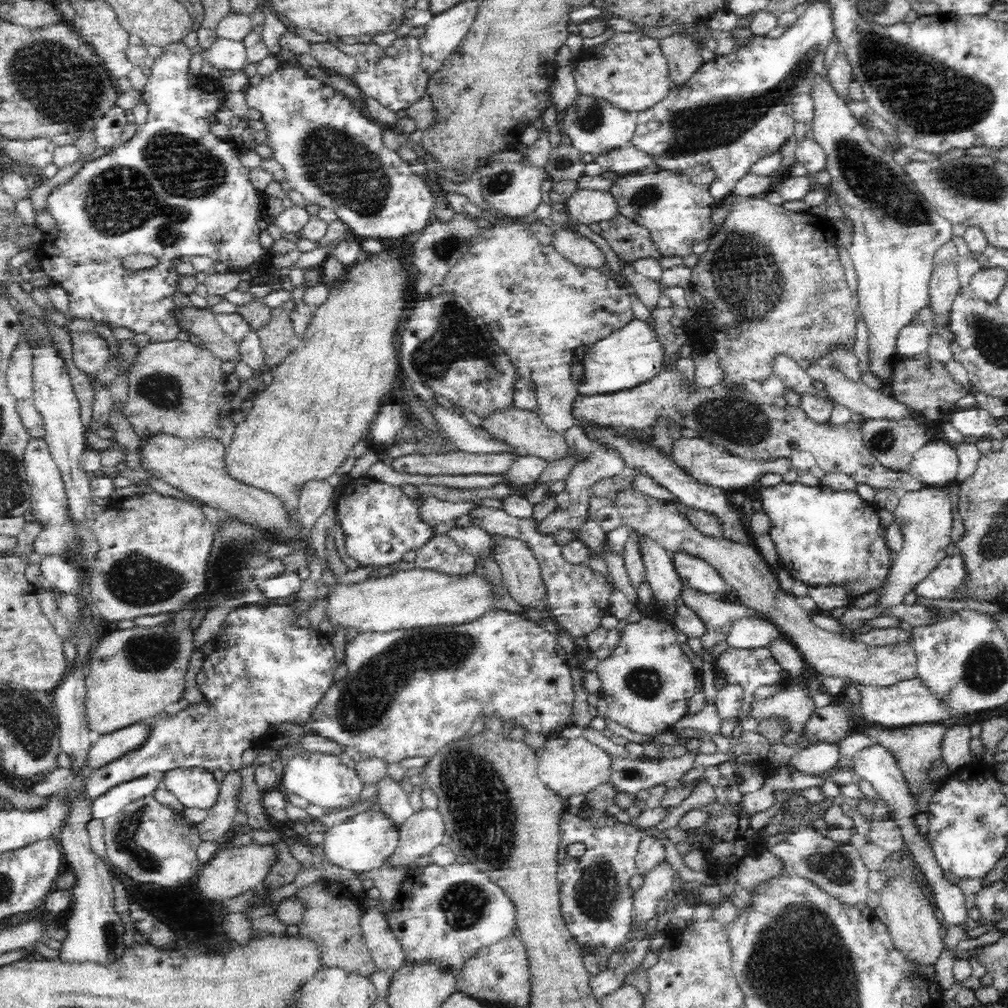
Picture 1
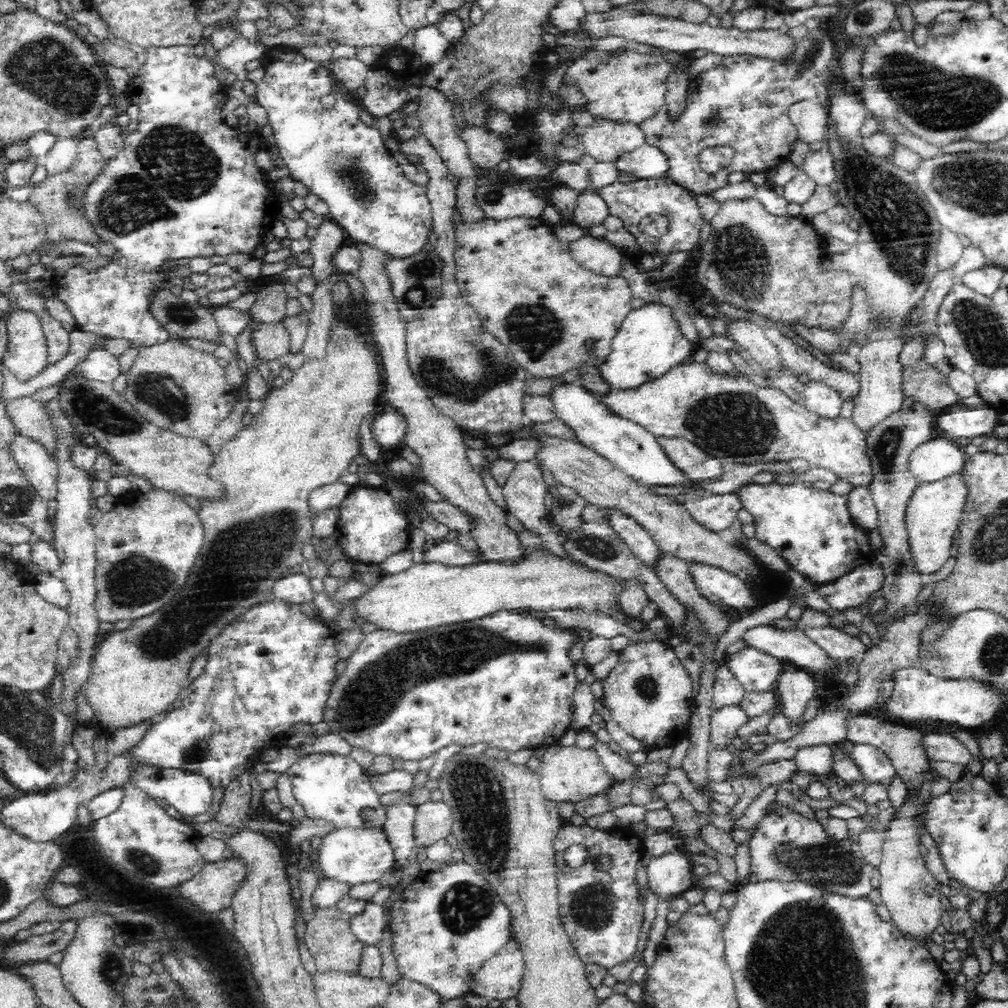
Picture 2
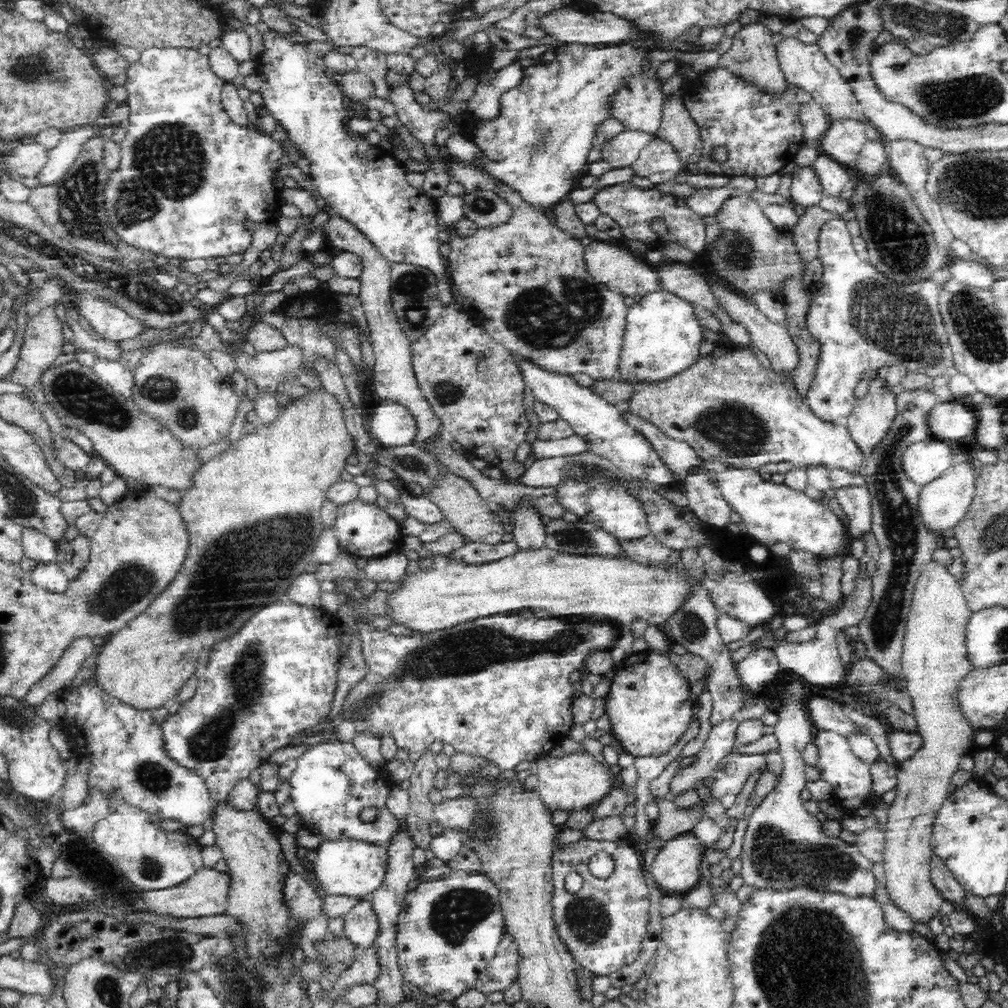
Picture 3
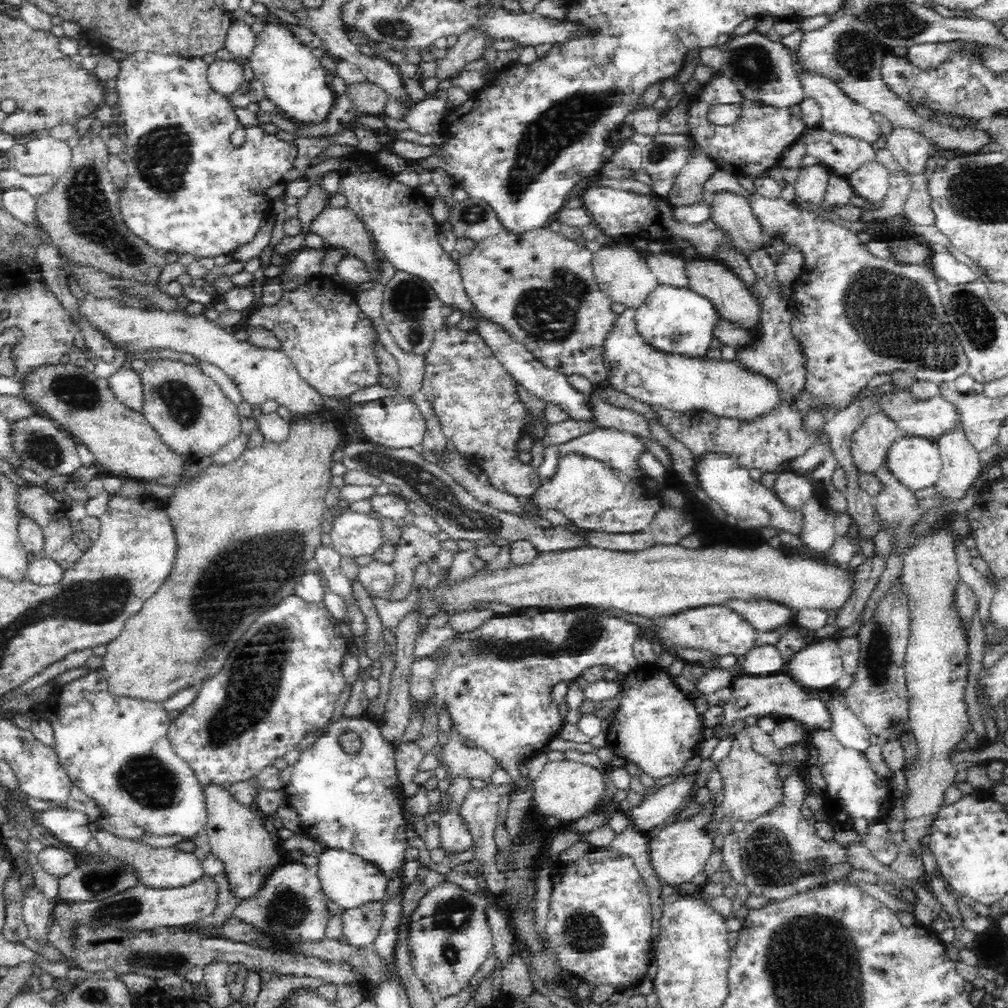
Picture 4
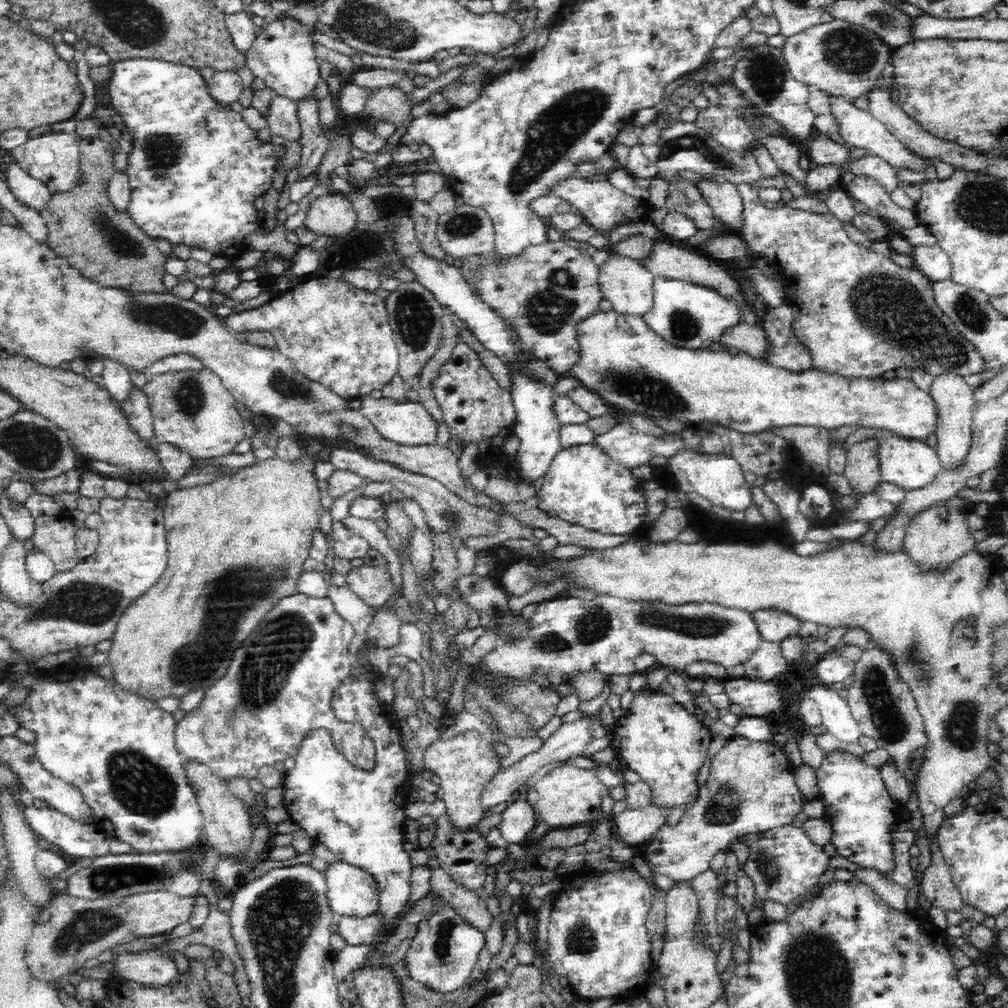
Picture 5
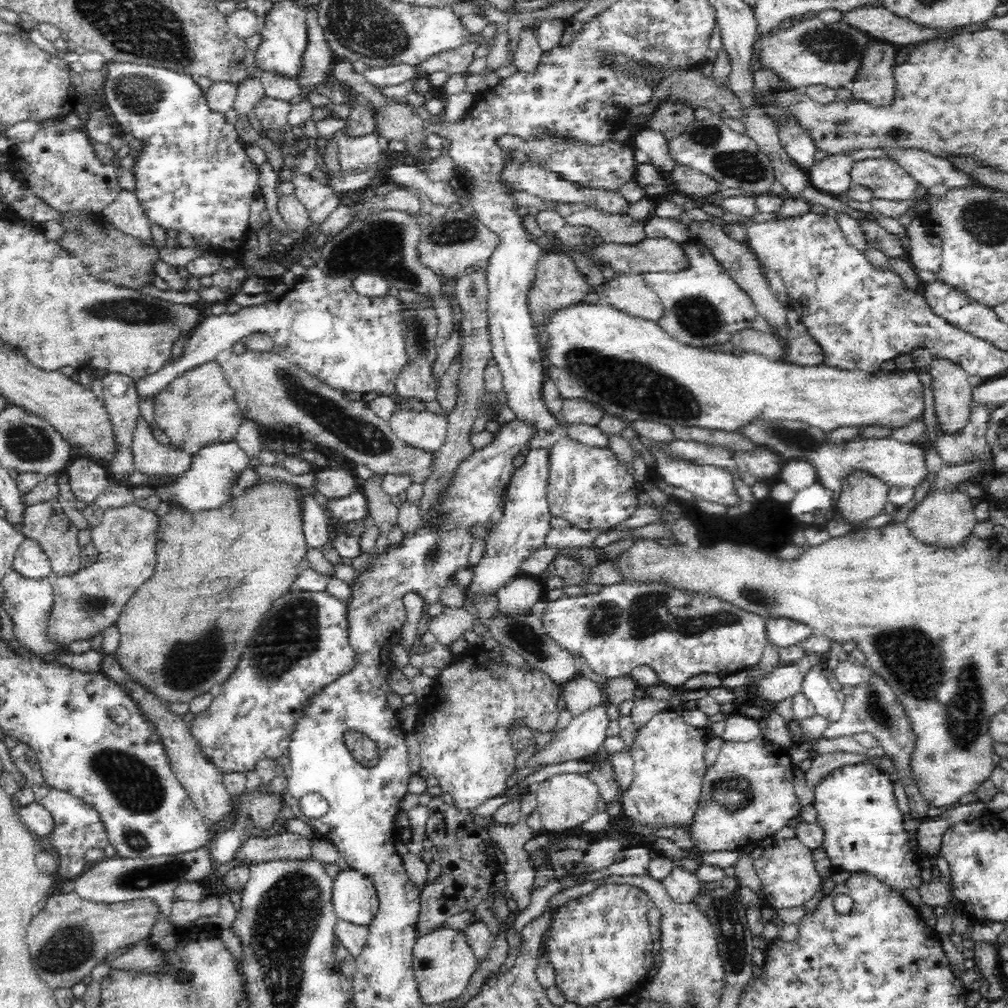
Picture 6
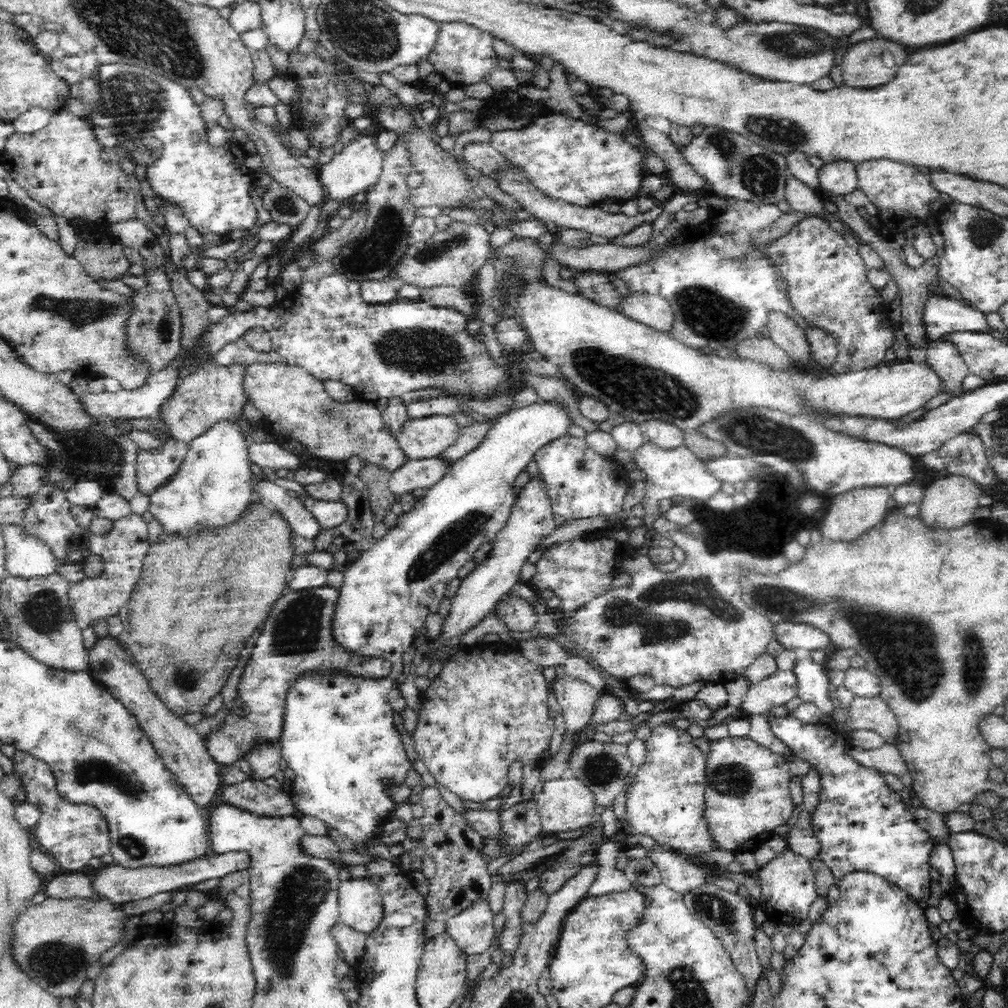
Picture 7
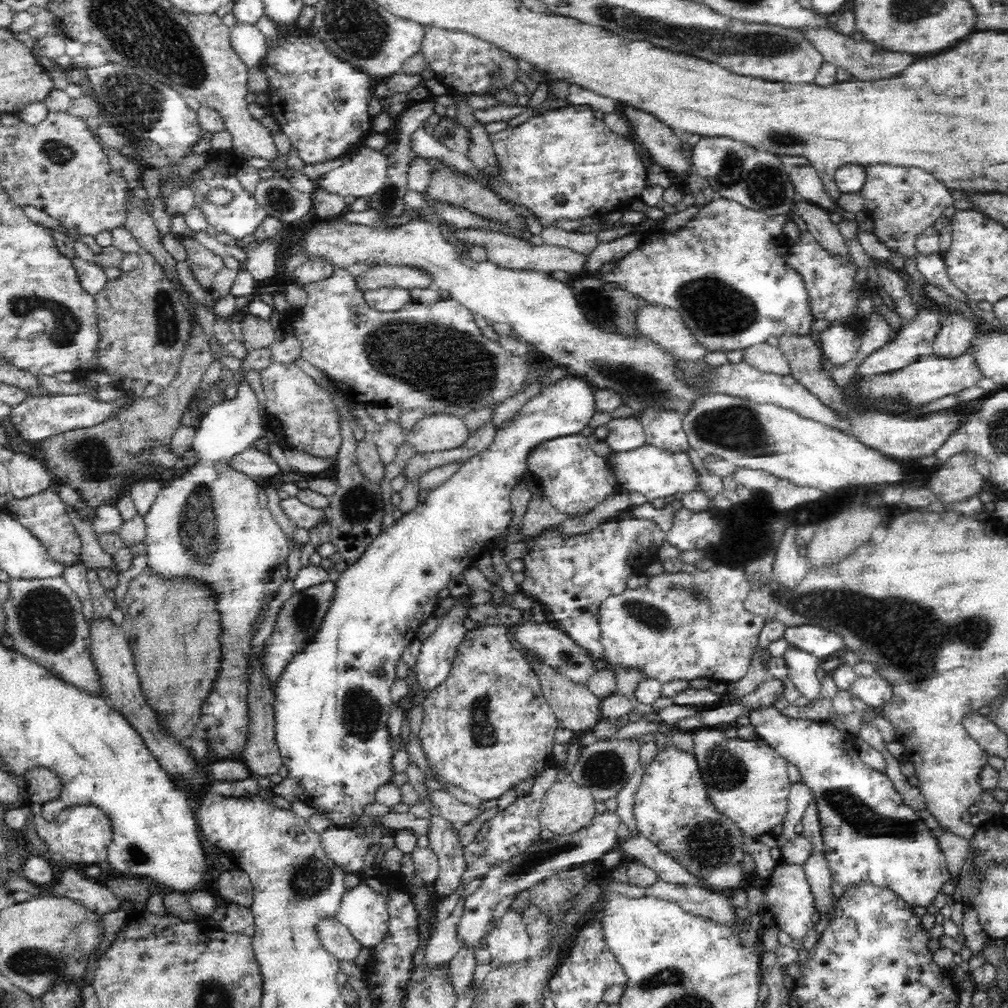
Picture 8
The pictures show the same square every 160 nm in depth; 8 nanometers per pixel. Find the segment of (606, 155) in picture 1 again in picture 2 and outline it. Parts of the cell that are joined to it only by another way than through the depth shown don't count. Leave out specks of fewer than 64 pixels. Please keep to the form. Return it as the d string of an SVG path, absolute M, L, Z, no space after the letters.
M640 145L616 158L613 165L619 172L627 172L636 178L664 178L669 169L667 156L650 145Z

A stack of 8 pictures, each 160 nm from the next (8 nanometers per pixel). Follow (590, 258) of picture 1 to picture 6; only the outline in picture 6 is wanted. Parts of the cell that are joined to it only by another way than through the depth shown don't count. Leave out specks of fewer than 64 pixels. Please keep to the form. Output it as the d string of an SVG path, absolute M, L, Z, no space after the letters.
M643 273L616 274L602 284L600 295L603 303L622 313L658 322L663 314L662 302L654 290L646 286Z

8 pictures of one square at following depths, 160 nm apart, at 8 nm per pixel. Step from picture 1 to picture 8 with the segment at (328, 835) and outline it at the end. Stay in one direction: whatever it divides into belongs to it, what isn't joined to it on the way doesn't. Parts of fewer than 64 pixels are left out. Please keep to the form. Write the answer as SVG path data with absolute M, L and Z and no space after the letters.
M362 882L351 890L346 890L335 917L363 947L370 949L380 944L387 931L387 898Z

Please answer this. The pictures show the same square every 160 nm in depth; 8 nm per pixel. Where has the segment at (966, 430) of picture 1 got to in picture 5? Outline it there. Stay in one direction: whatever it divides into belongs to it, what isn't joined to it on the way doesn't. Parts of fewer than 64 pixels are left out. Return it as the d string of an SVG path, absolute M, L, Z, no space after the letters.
M613 309L610 312L599 311L595 316L586 318L585 322L581 323L579 327L579 335L581 336L581 351L582 360L578 362L577 366L574 366L574 370L569 374L580 379L581 385L586 389L598 394L603 400L606 400L611 407L613 407L618 413L625 415L627 412L637 412L637 414L643 414L644 416L662 416L662 418L674 418L681 420L685 423L697 423L697 422L711 422L714 424L720 424L726 426L732 430L737 430L741 433L757 433L761 430L770 428L776 428L788 425L800 425L800 426L822 426L827 429L838 429L843 425L855 425L860 427L872 427L872 428L884 428L884 430L892 430L894 434L902 438L911 438L918 440L925 440L936 432L938 424L938 407L934 398L920 388L916 387L915 382L912 379L904 379L896 376L894 379L878 378L854 378L854 380L848 380L842 378L837 374L823 373L819 370L806 370L800 374L794 374L788 372L782 368L774 368L762 358L752 357L749 354L738 352L732 355L729 352L715 352L708 348L702 350L688 350L686 348L676 348L671 344L668 344L664 339L660 338L658 334L648 329L646 323L643 322L642 316L636 316L634 314L620 314Z

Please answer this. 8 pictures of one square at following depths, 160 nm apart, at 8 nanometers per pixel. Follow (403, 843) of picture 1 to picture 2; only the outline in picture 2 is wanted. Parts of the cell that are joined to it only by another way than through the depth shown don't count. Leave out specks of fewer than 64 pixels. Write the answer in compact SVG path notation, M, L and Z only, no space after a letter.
M428 801L417 805L413 822L414 851L424 851L434 842L446 838L451 832L451 817L450 809L442 802Z

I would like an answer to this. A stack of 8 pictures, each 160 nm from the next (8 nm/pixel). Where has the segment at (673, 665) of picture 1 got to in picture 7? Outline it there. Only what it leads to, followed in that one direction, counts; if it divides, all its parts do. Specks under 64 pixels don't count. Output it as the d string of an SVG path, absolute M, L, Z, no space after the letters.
M669 722L654 726L650 738L644 740L646 758L638 767L636 780L626 788L627 828L634 834L652 837L661 846L667 846L675 852L688 854L689 860L694 860L699 852L716 849L707 832L706 819L703 818L707 756L694 746L692 739L693 736L684 728L676 728Z

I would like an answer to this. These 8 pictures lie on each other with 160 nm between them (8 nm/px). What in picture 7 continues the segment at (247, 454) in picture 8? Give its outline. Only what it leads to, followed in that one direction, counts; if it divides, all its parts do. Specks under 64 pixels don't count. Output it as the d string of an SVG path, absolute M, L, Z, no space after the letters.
M272 440L255 442L250 445L248 458L250 461L256 461L260 468L272 467L276 470L280 468L295 469L304 462L304 458L300 458L298 453L288 452Z

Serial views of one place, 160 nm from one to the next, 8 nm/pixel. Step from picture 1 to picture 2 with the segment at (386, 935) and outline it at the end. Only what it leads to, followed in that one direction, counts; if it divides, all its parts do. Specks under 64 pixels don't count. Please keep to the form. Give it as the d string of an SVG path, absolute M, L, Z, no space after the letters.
M367 902L364 910L360 914L355 914L350 920L350 926L358 940L367 944L367 946L374 946L380 942L382 933L386 926L384 909L382 905Z

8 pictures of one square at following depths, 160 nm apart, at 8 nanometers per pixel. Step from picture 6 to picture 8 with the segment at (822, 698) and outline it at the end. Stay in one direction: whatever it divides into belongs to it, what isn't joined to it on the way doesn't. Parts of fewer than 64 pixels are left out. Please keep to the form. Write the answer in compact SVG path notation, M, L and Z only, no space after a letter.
M788 648L783 656L788 665L787 677L790 682L810 701L820 697L822 675L819 672L820 659L809 652Z

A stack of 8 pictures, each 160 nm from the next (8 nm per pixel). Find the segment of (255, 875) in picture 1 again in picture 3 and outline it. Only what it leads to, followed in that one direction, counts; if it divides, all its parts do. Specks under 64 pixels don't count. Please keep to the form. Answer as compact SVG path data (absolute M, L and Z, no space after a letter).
M204 866L198 870L188 881L172 886L164 890L142 891L144 902L148 908L138 906L138 910L148 910L154 913L172 915L180 918L198 918L201 916L216 916L227 910L227 898L229 897L231 876L226 872L218 872L214 868Z

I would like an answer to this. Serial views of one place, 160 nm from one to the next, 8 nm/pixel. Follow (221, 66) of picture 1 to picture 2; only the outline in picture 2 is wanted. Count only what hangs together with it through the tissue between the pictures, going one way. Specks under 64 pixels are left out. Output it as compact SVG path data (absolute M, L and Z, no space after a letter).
M238 36L230 46L223 46L217 50L217 63L230 72L236 74L237 80L246 80L246 64L253 60L262 61L271 50L269 46L258 46L246 40L243 36Z

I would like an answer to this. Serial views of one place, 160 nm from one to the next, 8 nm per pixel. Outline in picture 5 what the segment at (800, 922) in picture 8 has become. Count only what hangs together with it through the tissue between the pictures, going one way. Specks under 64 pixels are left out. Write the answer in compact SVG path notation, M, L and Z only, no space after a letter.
M783 824L756 833L756 836L758 838L749 845L750 854L743 867L753 881L756 899L792 902L813 888L830 866L832 856L826 854L822 845L812 841L802 827Z

